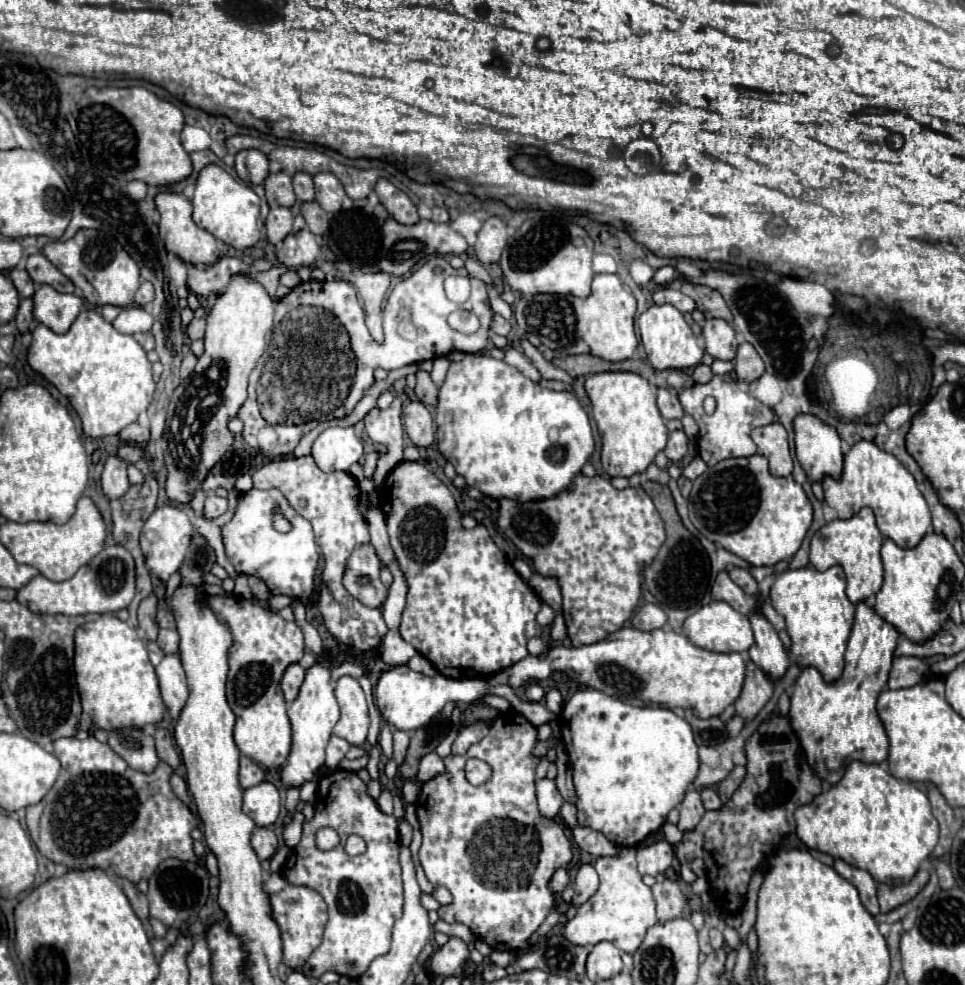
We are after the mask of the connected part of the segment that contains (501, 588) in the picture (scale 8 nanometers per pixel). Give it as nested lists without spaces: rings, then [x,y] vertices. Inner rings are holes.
[[[401,462],[395,466],[377,492],[387,518],[391,546],[409,584],[407,606],[401,618],[403,640],[421,652],[443,676],[451,678],[489,678],[523,660],[529,654],[529,638],[541,636],[541,626],[535,620],[541,600],[507,562],[489,532],[483,526],[473,530],[461,526],[461,514],[449,488],[421,462]]]

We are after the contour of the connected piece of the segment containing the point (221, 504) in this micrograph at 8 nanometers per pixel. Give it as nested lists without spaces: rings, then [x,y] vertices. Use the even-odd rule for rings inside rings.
[[[207,496],[205,500],[205,516],[207,518],[217,518],[227,510],[227,498],[219,498],[219,496]]]

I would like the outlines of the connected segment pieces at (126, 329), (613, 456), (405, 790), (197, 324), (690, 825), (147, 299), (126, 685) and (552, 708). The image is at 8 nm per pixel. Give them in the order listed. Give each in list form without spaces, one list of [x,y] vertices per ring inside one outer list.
[[[125,308],[115,318],[113,326],[123,334],[137,334],[137,332],[147,332],[151,322],[153,322],[153,318],[147,310],[143,310],[143,308]]]
[[[601,372],[585,380],[587,396],[593,404],[593,420],[603,440],[601,464],[603,470],[615,476],[633,476],[647,470],[667,444],[667,426],[655,404],[655,388],[635,372]]]
[[[405,782],[403,788],[401,788],[401,798],[403,798],[403,802],[405,802],[405,804],[415,802],[417,792],[419,792],[419,788],[415,786],[415,782]]]
[[[199,306],[195,310],[195,318],[189,322],[187,326],[187,334],[191,340],[197,340],[197,338],[203,338],[205,334],[205,326],[207,326],[207,308]]]
[[[691,788],[685,794],[685,798],[683,798],[681,806],[679,806],[679,812],[681,812],[681,818],[679,818],[677,826],[679,826],[681,832],[693,830],[699,824],[701,816],[705,814],[705,808],[703,808],[703,802],[701,802],[701,794],[695,788]]]
[[[143,282],[141,284],[141,288],[135,294],[135,302],[141,304],[141,306],[145,306],[145,308],[153,302],[153,286],[151,286],[151,282]]]
[[[101,614],[77,628],[75,680],[83,712],[103,730],[143,728],[145,724],[157,724],[163,718],[165,706],[159,694],[155,668],[147,656],[147,646],[137,630],[115,614]]]
[[[551,690],[551,692],[547,692],[547,696],[545,696],[545,708],[553,714],[553,716],[557,716],[559,712],[561,712],[561,708],[563,708],[563,698],[561,698],[561,694],[559,694],[559,690]]]

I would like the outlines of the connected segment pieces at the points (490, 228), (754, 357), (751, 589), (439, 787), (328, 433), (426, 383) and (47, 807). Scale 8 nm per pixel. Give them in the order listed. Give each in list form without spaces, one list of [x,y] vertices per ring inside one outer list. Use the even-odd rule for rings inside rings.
[[[489,218],[487,222],[483,222],[483,228],[479,230],[477,242],[473,246],[479,262],[483,264],[499,262],[501,252],[507,244],[507,238],[509,238],[507,224],[501,218]]]
[[[743,342],[737,348],[737,356],[733,362],[735,362],[737,380],[743,384],[751,384],[753,380],[757,380],[765,372],[763,360],[759,358],[759,354],[755,352],[755,348],[749,342]]]
[[[731,568],[731,570],[729,570],[729,576],[731,576],[731,580],[733,580],[737,586],[741,586],[747,594],[751,594],[751,596],[757,594],[757,582],[755,582],[755,578],[753,578],[747,570],[743,570],[743,568]]]
[[[517,710],[499,712],[491,724],[489,734],[463,756],[447,756],[445,772],[423,784],[421,794],[415,802],[417,818],[423,832],[423,844],[419,848],[419,860],[425,870],[427,880],[437,888],[445,886],[453,902],[437,910],[439,918],[445,922],[461,922],[471,928],[471,932],[487,942],[495,950],[523,952],[527,950],[529,938],[539,930],[543,920],[553,910],[553,892],[549,880],[553,872],[567,866],[573,858],[571,842],[557,840],[557,824],[543,818],[535,802],[535,768],[539,758],[531,756],[537,742],[537,728],[521,716]],[[469,758],[479,758],[487,762],[493,770],[491,778],[479,786],[473,786],[465,778],[465,762]]]
[[[331,426],[317,436],[311,456],[325,474],[349,470],[351,464],[363,458],[363,444],[361,438],[357,438],[353,426]]]
[[[417,370],[417,386],[415,386],[415,394],[417,394],[417,398],[419,398],[423,404],[431,404],[431,406],[437,404],[437,394],[439,394],[439,390],[437,390],[437,386],[433,384],[429,372]]]
[[[89,736],[87,740],[77,738],[59,738],[53,742],[53,752],[61,762],[61,774],[55,786],[47,792],[41,806],[41,844],[37,840],[37,848],[43,856],[53,860],[55,864],[65,866],[67,870],[87,870],[101,868],[109,876],[123,876],[137,884],[143,878],[149,878],[155,872],[155,866],[167,858],[179,858],[185,862],[199,864],[201,858],[193,850],[191,832],[199,826],[199,818],[189,810],[187,804],[177,800],[171,792],[169,778],[173,776],[173,768],[165,762],[151,774],[137,772],[125,764],[107,744]]]

